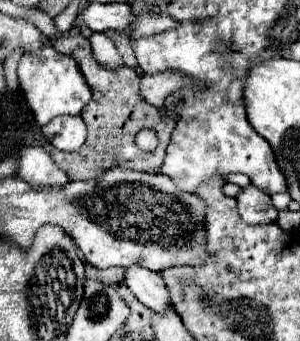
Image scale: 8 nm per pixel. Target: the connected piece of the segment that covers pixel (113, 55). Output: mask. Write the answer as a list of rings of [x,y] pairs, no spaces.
[[[94,32],[90,36],[90,44],[92,44],[92,54],[98,60],[98,64],[102,64],[104,68],[111,70],[119,69],[124,66],[122,56],[116,48],[116,44],[102,32]]]

